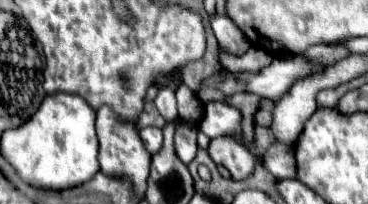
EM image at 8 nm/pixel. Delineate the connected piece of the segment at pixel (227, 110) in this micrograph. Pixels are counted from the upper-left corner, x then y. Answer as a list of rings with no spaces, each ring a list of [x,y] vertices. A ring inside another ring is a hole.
[[[208,101],[204,103],[204,113],[198,121],[198,131],[202,131],[208,137],[220,137],[228,133],[240,139],[240,111],[222,101]]]

